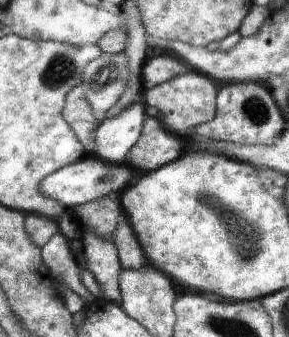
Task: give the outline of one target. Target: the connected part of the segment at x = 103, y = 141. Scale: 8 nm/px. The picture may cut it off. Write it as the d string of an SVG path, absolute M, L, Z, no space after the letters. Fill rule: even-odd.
M140 98L111 119L99 122L95 130L93 156L113 165L126 163L129 150L144 130L145 109L145 103Z

